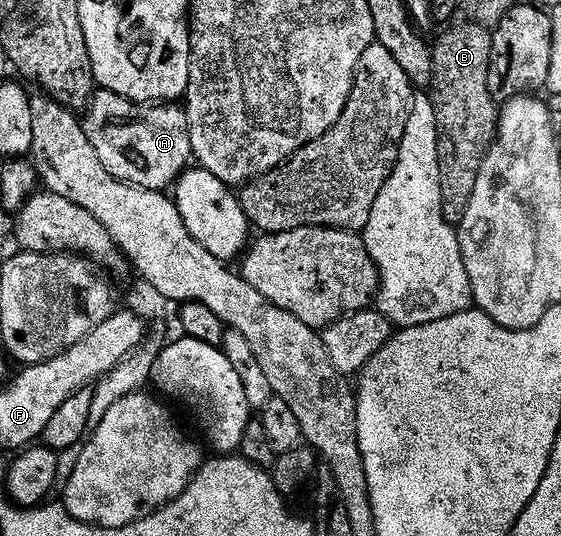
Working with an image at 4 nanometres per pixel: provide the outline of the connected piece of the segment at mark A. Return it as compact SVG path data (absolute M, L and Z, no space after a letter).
M99 88L82 123L89 144L93 144L93 152L97 152L97 160L101 160L107 171L122 182L163 192L174 187L184 170L192 165L189 120L182 105L130 102Z

